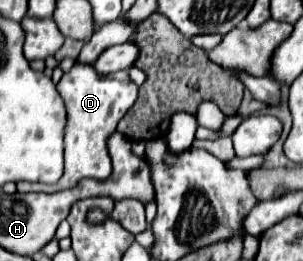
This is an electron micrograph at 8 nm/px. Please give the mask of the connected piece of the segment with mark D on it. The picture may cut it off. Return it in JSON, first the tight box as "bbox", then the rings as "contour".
{"bbox":[17,63,137,193],"contour":[[[75,63],[69,73],[63,73],[61,81],[57,83],[57,91],[63,97],[67,109],[67,125],[65,125],[65,171],[63,177],[55,185],[17,185],[19,193],[43,191],[55,193],[69,187],[75,187],[77,181],[85,177],[93,179],[107,179],[111,175],[111,157],[107,151],[107,139],[115,133],[119,119],[131,109],[137,99],[137,87],[129,79],[129,71],[115,71],[111,75],[99,75],[91,65]]]}

